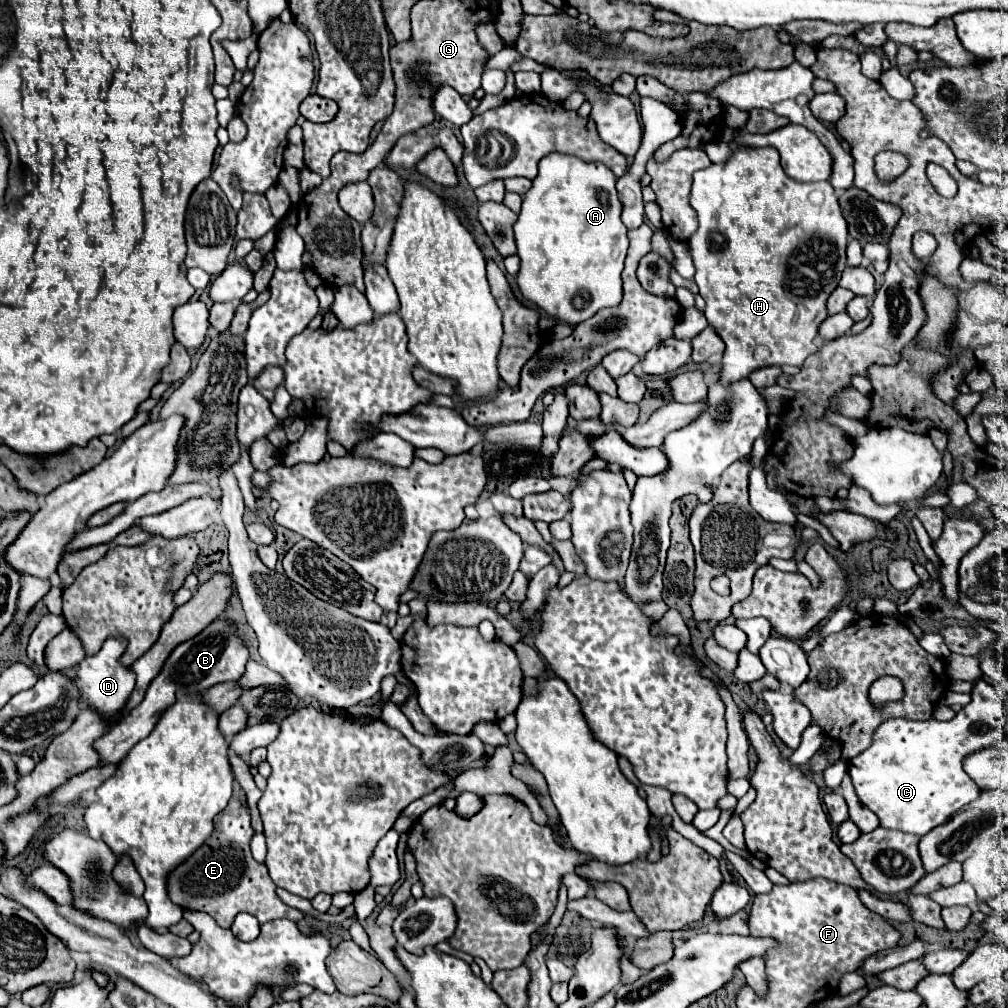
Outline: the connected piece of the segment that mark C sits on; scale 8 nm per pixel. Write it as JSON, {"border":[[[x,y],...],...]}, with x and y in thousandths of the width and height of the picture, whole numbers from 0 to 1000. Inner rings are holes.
{"border":[[[977,675],[965,679],[963,696],[945,714],[880,714],[870,722],[866,738],[842,754],[842,770],[848,786],[872,810],[876,821],[918,829],[971,792],[973,784],[959,770],[953,756],[959,748],[989,738],[997,730],[997,716],[995,696],[985,679]]]}

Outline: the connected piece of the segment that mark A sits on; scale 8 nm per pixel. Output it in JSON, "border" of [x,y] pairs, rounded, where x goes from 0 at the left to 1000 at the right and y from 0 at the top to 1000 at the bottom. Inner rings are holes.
{"border":[[[545,153],[535,161],[535,173],[529,179],[529,185],[525,187],[525,190],[519,194],[519,204],[517,204],[515,216],[509,222],[511,240],[513,240],[513,254],[517,256],[517,264],[515,264],[515,270],[513,270],[513,284],[515,284],[517,294],[521,298],[529,300],[531,304],[535,304],[543,313],[547,313],[551,317],[557,317],[564,323],[572,323],[572,321],[580,319],[582,315],[586,315],[596,306],[610,304],[610,302],[616,300],[616,268],[618,268],[618,258],[620,258],[620,252],[622,252],[624,238],[622,238],[622,226],[616,220],[616,200],[612,196],[610,179],[612,179],[612,175],[606,173],[606,169],[602,169],[602,165],[598,165],[598,163],[582,163],[582,161],[576,161],[574,157],[564,157],[563,153]],[[578,292],[584,292],[582,300],[574,306],[568,304],[568,298],[572,294],[578,294]]]}

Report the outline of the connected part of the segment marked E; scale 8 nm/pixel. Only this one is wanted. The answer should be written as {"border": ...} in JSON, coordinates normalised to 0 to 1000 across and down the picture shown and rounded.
{"border":[[[229,792],[227,798],[225,798],[225,804],[219,804],[217,810],[213,810],[213,817],[215,817],[215,833],[213,833],[213,825],[211,825],[211,829],[193,847],[189,847],[180,859],[176,859],[170,865],[170,869],[168,869],[168,891],[174,897],[178,897],[180,901],[199,903],[199,905],[209,907],[213,911],[213,915],[217,919],[221,919],[221,921],[229,921],[229,915],[231,915],[235,905],[251,907],[257,913],[257,917],[267,915],[267,913],[275,913],[275,911],[285,911],[285,913],[291,913],[291,915],[299,915],[301,913],[301,905],[279,895],[279,891],[273,885],[275,879],[267,871],[265,859],[263,857],[255,857],[251,853],[251,849],[249,849],[247,835],[249,835],[253,825],[251,825],[249,815],[247,815],[245,800],[241,800],[235,792]]]}

